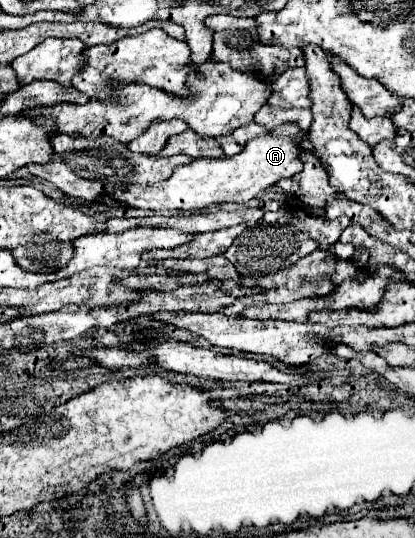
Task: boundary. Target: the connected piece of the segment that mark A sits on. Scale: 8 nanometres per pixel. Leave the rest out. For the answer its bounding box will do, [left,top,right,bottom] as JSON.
[111,124,307,210]

